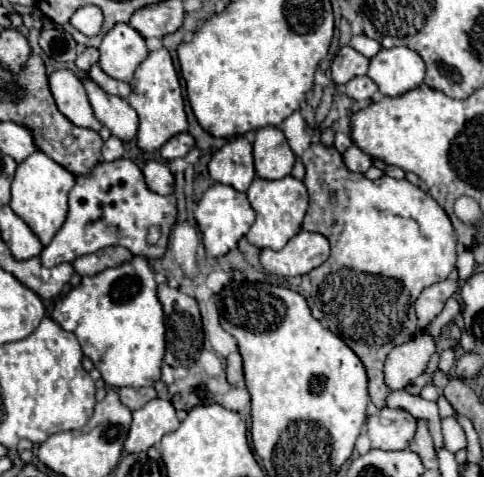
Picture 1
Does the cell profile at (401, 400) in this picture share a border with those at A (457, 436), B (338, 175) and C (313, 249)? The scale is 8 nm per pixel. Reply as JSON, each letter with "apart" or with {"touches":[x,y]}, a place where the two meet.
{"A":{"touches":[442,435]},"B":{"touches":[385,398]},"C":"apart"}

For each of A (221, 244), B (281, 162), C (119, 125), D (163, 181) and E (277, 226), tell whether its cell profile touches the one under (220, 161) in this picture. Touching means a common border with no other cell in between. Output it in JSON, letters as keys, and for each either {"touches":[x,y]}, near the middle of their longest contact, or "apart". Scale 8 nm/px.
{"A":{"touches":[230,185]},"B":{"touches":[253,158]},"C":"apart","D":"apart","E":{"touches":[250,184]}}

